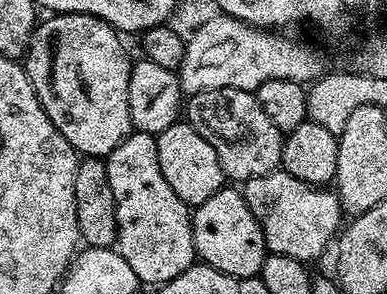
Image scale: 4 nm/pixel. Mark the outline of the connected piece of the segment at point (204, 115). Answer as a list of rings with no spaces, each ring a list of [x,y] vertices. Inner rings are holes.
[[[232,88],[198,92],[186,101],[185,120],[217,150],[217,162],[221,162],[221,170],[228,181],[257,178],[276,171],[281,165],[284,133],[269,122],[253,92]]]

